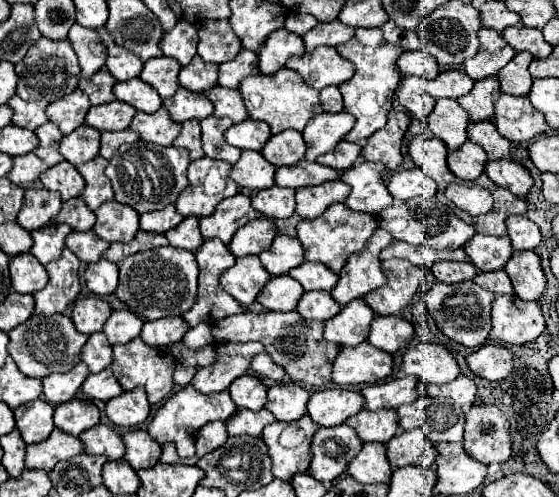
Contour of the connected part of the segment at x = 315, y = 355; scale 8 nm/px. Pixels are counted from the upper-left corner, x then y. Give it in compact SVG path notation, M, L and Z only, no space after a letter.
M244 311L240 315L232 315L226 317L222 321L218 321L218 325L212 327L212 333L216 337L218 343L222 341L260 341L268 355L274 359L274 363L278 363L292 381L300 381L300 383L308 383L310 387L322 387L324 383L330 381L330 373L332 373L332 361L340 351L340 345L336 343L326 343L322 339L322 323L306 323L302 321L302 317L298 315L298 311L292 313L252 313L252 311Z

